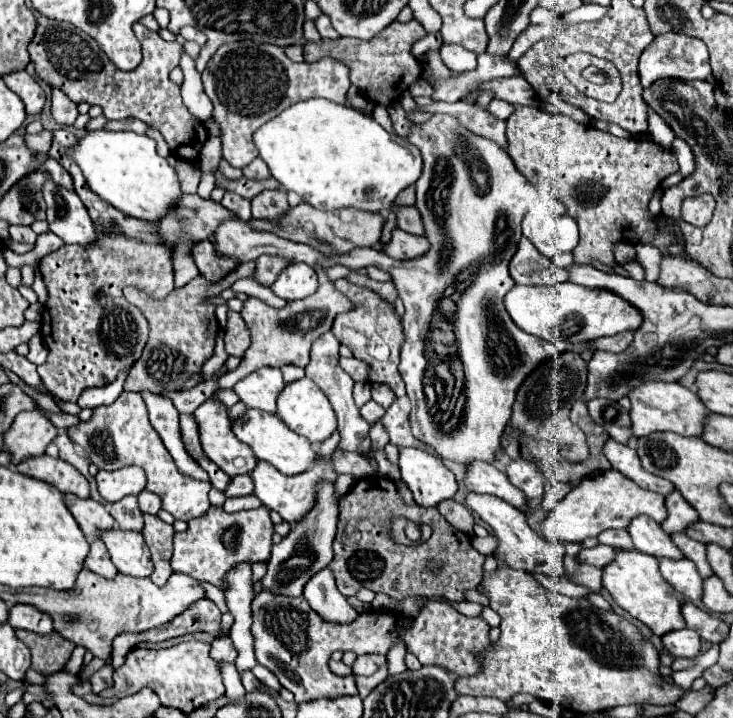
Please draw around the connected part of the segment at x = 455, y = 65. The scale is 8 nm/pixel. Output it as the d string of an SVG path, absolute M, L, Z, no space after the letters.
M442 44L440 56L442 56L444 64L450 70L456 70L456 72L474 70L474 66L476 66L476 54L470 54L470 50L466 50L462 46L452 46L452 44L446 46L446 44Z

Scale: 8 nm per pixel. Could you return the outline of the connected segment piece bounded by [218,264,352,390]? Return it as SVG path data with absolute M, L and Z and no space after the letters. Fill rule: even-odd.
M320 264L314 266L320 278L320 286L316 290L316 294L312 294L310 298L304 300L294 300L294 302L286 302L284 308L272 308L266 302L250 296L248 300L244 300L244 308L240 312L240 316L244 318L250 331L250 346L244 352L240 366L234 372L228 372L222 376L222 380L218 380L218 388L232 388L240 378L244 378L246 374L262 368L262 366L284 366L284 364L294 364L294 366L306 366L308 364L308 354L310 354L310 344L324 332L328 332L332 328L334 318L340 312L346 312L352 308L350 300L340 294L334 288L334 282L330 282L324 274L324 270Z

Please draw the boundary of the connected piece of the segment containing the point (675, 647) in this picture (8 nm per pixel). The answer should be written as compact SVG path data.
M690 628L666 632L662 636L662 644L674 658L696 658L700 652L700 638Z

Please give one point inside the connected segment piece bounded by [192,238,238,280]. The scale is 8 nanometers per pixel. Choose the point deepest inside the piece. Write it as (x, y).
(209, 264)

